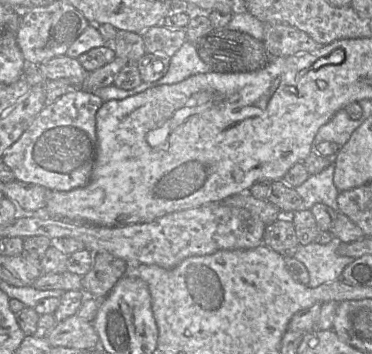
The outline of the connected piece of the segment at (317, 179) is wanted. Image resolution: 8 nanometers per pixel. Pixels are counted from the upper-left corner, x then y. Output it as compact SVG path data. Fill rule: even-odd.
M336 154L328 156L329 166L318 174L310 174L308 179L295 190L302 198L301 210L310 210L316 203L323 203L338 211L337 196L339 190L334 184Z

